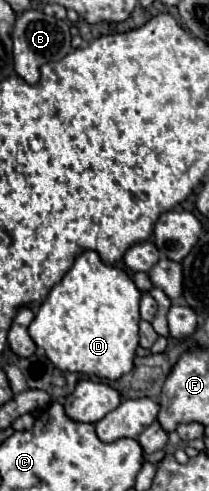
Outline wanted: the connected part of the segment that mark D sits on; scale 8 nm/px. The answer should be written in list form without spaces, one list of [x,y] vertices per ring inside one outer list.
[[[85,250],[65,278],[51,288],[29,334],[59,370],[117,380],[133,368],[139,346],[139,300],[141,290],[125,270],[105,264],[97,252]]]

